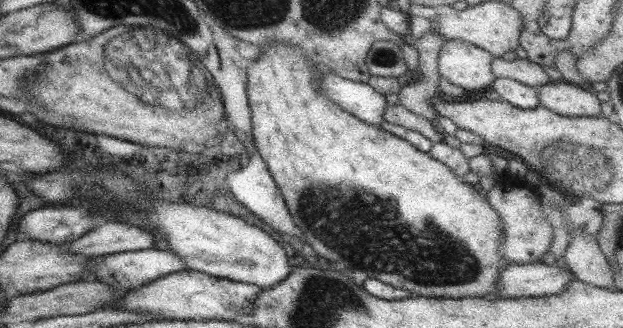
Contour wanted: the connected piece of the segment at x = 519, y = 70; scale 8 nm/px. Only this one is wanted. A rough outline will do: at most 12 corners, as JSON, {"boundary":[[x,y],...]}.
{"boundary":[[493,56],[494,78],[510,78],[533,88],[553,82],[527,58]]}

